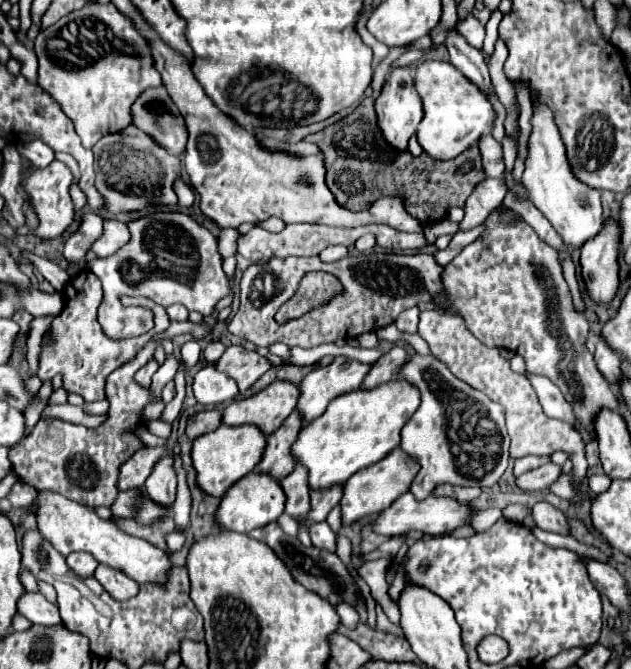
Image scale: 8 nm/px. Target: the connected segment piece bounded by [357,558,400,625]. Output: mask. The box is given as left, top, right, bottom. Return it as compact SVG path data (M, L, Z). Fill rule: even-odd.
M380 558L365 563L357 570L357 573L369 586L372 597L381 605L389 620L399 625L400 611L398 605L387 594L389 586L385 579L385 569L389 565L390 561L388 559Z

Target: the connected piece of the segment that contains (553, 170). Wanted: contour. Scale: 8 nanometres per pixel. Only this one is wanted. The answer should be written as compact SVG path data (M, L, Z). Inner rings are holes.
M545 106L533 110L531 124L533 132L529 136L529 156L525 160L523 186L529 192L529 200L537 206L537 210L541 210L541 214L551 222L551 226L563 238L563 244L571 248L581 248L603 228L601 198L599 198L601 192L597 192L595 188L585 188L585 184L581 184L569 172L565 146L551 118L551 112Z

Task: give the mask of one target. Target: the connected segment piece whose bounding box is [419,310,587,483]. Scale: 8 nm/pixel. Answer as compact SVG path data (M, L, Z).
M441 310L433 312L421 312L421 322L419 322L419 336L429 344L431 352L435 358L439 358L459 380L467 382L475 390L481 390L487 394L493 402L499 402L505 410L505 420L507 420L507 430L511 436L511 458L523 458L529 454L535 456L545 456L545 444L549 444L549 452L555 450L565 450L569 452L573 460L573 476L575 482L585 478L587 472L587 460L585 460L585 446L581 444L581 436L577 430L561 420L553 420L545 416L537 394L533 386L529 384L525 374L517 374L511 370L509 362L499 354L497 348L489 348L481 344L465 326L461 316L449 316Z

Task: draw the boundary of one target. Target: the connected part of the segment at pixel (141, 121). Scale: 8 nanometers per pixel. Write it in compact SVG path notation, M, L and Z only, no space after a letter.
M165 86L145 90L131 106L133 124L145 134L153 136L169 154L179 156L185 152L187 128L185 120L167 94Z

